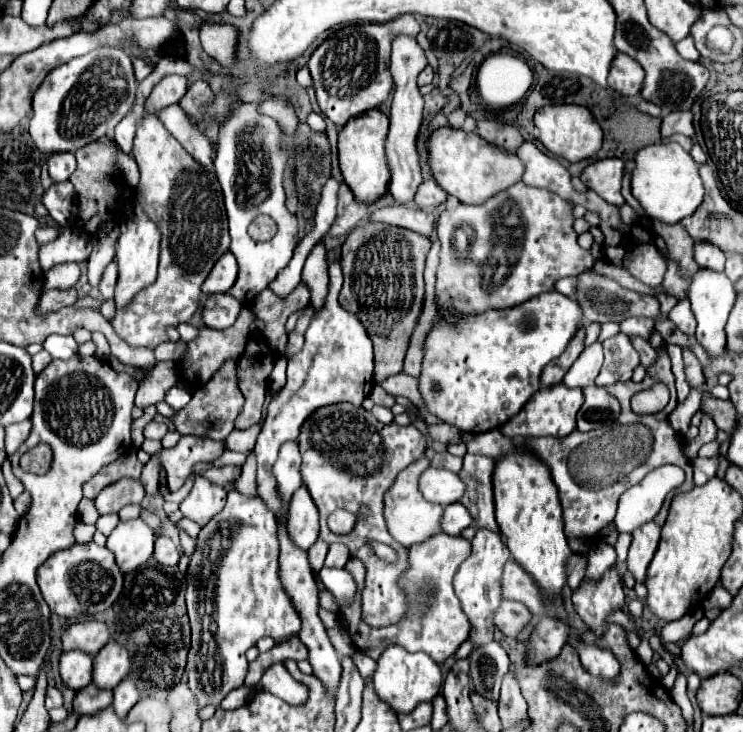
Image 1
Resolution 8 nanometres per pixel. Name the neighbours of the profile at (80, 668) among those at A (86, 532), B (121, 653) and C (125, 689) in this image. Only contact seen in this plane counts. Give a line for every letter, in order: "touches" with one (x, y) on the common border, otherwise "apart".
A: apart
B: touches (92, 668)
C: apart

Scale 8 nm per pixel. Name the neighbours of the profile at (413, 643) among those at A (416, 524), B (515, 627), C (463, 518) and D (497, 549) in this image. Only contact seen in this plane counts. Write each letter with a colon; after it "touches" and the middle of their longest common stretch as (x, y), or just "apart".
A: touches (425, 540)
B: apart
C: touches (450, 534)
D: touches (456, 593)

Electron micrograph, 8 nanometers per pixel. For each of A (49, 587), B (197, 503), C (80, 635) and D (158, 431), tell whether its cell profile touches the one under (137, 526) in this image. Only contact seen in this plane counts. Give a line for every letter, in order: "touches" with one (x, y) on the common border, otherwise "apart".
A: touches (114, 559)
B: apart
C: apart
D: apart

